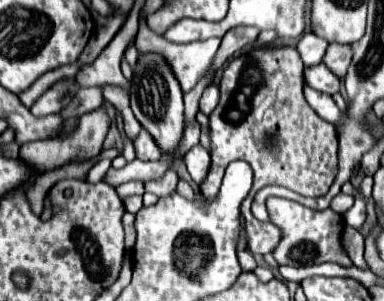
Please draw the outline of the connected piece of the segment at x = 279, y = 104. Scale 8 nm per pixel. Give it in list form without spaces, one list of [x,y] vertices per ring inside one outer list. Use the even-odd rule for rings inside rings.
[[[259,46],[251,48],[247,54],[237,56],[227,64],[221,76],[221,100],[217,108],[209,114],[209,140],[211,140],[211,168],[205,176],[205,180],[199,184],[199,190],[203,192],[203,198],[217,196],[223,172],[229,162],[233,160],[245,160],[253,170],[253,186],[247,198],[241,202],[241,218],[247,238],[249,252],[257,254],[269,254],[275,244],[279,244],[279,228],[273,228],[273,224],[259,222],[251,214],[251,200],[263,186],[277,184],[285,186],[301,196],[325,196],[331,188],[335,176],[337,176],[337,130],[333,124],[325,122],[315,114],[315,110],[307,104],[303,96],[303,62],[299,60],[299,54],[295,46],[283,46],[283,48],[269,48]]]

